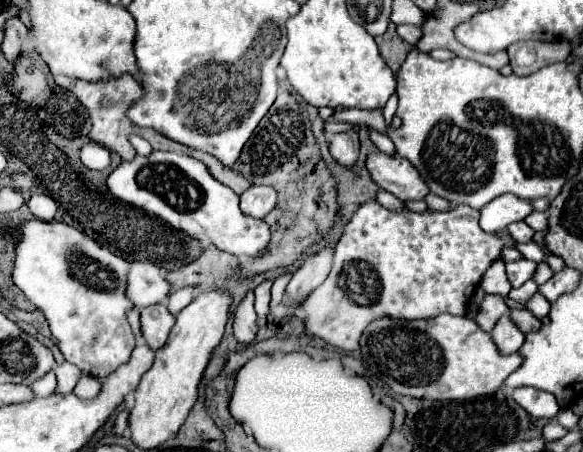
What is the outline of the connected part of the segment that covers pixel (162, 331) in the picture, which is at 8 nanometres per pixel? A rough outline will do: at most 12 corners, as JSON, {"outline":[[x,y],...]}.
{"outline":[[165,304],[141,312],[143,338],[151,350],[167,342],[175,316]]}

